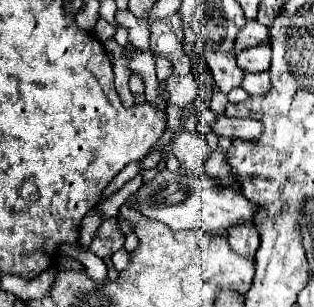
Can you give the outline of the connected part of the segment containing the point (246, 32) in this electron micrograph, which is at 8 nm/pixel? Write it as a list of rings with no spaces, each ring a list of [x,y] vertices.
[[[248,20],[246,26],[238,32],[234,46],[236,46],[236,52],[240,52],[254,46],[264,46],[268,42],[270,42],[270,28],[262,26],[258,20]]]

